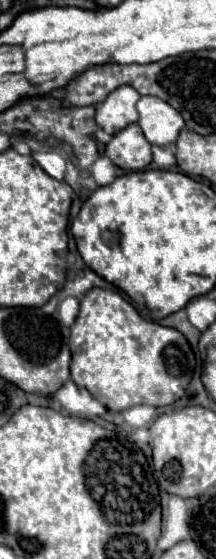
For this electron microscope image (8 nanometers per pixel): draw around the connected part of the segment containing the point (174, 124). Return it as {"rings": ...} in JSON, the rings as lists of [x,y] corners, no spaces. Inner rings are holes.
{"rings":[[[142,96],[136,108],[140,114],[138,124],[150,144],[168,146],[184,128],[184,118],[180,116],[180,112],[176,112],[168,102],[156,96]]]}

